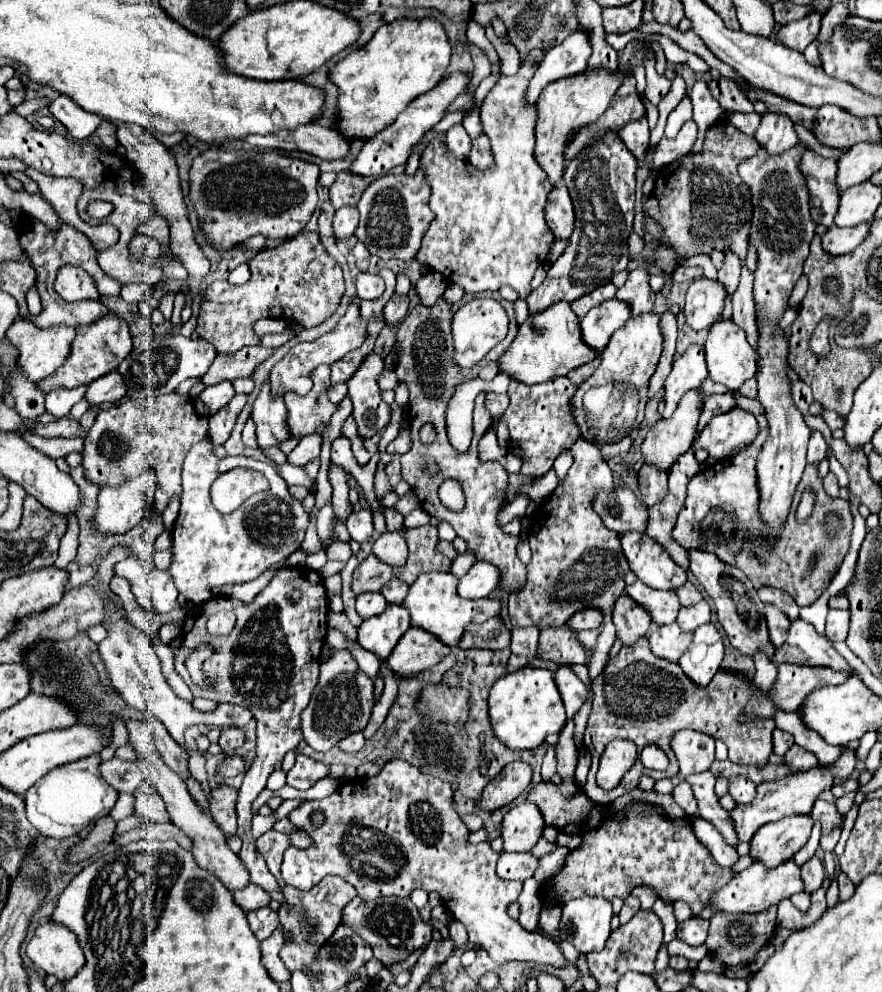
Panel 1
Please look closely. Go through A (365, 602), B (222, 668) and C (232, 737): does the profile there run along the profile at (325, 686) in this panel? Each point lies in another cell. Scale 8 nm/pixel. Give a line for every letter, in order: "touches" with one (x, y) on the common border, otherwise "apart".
A: apart
B: touches (309, 702)
C: apart

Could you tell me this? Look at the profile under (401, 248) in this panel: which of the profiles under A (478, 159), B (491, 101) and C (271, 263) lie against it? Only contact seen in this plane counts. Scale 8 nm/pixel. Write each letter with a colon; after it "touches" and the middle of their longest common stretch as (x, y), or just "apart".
A: apart
B: touches (429, 208)
C: apart

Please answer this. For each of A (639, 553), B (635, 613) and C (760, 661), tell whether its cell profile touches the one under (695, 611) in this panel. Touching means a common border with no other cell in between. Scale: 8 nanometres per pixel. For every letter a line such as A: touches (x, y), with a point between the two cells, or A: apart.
A: apart
B: apart
C: apart

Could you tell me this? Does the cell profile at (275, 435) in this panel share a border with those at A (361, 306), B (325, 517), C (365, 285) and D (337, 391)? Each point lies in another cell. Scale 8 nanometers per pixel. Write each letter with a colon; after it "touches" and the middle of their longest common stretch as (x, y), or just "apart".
A: touches (272, 387)
B: apart
C: apart
D: apart

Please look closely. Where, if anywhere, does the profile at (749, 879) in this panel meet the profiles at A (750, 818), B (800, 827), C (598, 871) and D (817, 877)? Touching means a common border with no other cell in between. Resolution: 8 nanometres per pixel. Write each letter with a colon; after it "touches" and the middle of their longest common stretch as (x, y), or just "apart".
A: apart
B: touches (772, 867)
C: touches (718, 889)
D: touches (801, 879)

